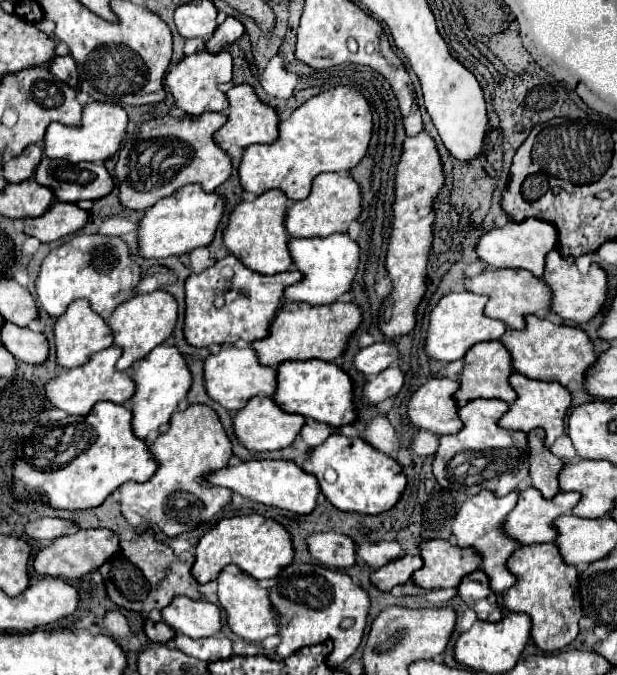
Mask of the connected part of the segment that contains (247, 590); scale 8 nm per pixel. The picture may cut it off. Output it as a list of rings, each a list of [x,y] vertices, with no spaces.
[[[225,565],[217,577],[217,583],[219,583],[219,587],[217,587],[219,607],[225,611],[227,625],[237,637],[259,643],[269,635],[277,635],[275,619],[273,619],[271,607],[267,603],[267,589],[259,587],[259,583],[253,577],[247,577],[247,573],[237,569],[235,565]]]

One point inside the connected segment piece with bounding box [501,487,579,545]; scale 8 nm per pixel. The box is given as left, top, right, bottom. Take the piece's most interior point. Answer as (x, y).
(531, 521)

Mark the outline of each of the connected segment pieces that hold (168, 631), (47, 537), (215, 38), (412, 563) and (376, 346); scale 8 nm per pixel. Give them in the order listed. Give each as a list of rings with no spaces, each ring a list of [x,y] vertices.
[[[145,617],[145,623],[143,623],[143,629],[145,629],[147,639],[155,641],[155,643],[167,643],[175,635],[175,631],[169,625],[165,625],[163,621],[155,623],[155,621],[147,619],[147,617]]]
[[[41,517],[41,519],[25,523],[25,535],[35,541],[53,541],[55,537],[65,535],[67,529],[71,529],[71,527],[73,527],[71,521]]]
[[[227,17],[221,25],[217,25],[215,33],[205,43],[205,51],[219,53],[221,49],[225,49],[225,45],[231,45],[233,41],[237,41],[243,35],[243,31],[245,31],[243,25],[235,17]]]
[[[405,555],[401,559],[395,559],[379,569],[375,569],[371,573],[371,583],[379,589],[379,591],[391,591],[391,587],[395,585],[403,585],[409,581],[409,577],[419,569],[423,567],[423,561],[419,555],[411,557],[411,555]]]
[[[373,343],[353,357],[353,367],[363,375],[377,375],[389,365],[397,363],[397,349],[393,343]]]

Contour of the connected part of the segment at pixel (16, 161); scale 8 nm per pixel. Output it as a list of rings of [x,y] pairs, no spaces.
[[[27,145],[27,149],[19,157],[11,157],[3,163],[3,177],[9,183],[19,183],[31,179],[35,173],[35,165],[41,161],[43,149],[39,145]]]

